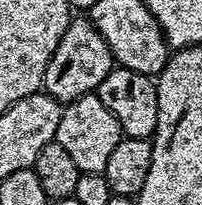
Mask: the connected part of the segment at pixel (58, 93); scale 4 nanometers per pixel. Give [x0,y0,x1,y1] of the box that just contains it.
[44,19,116,102]

